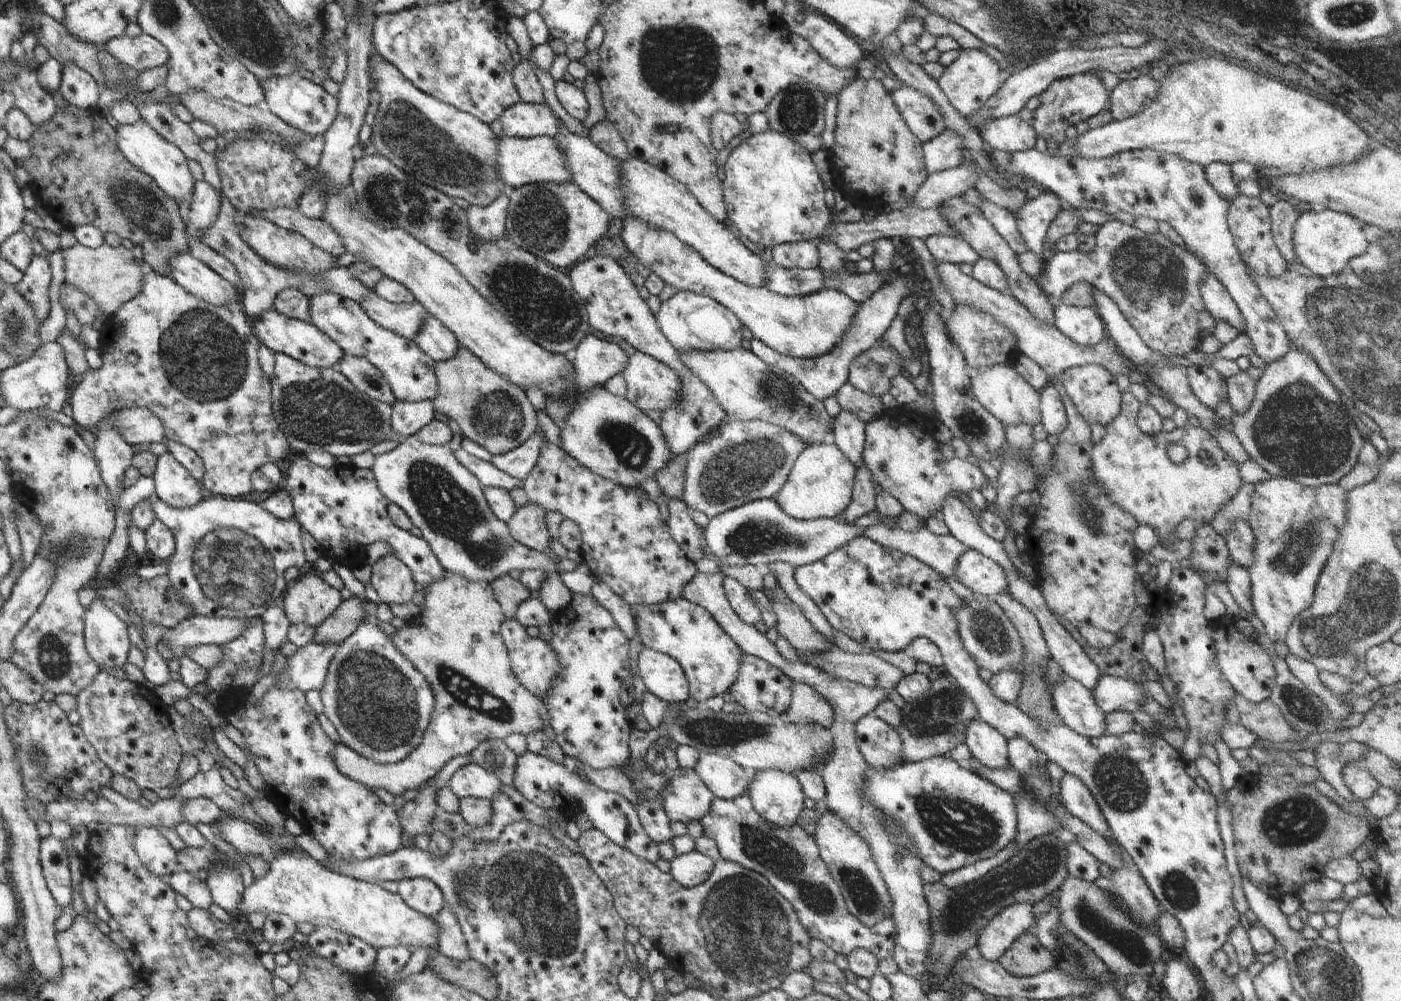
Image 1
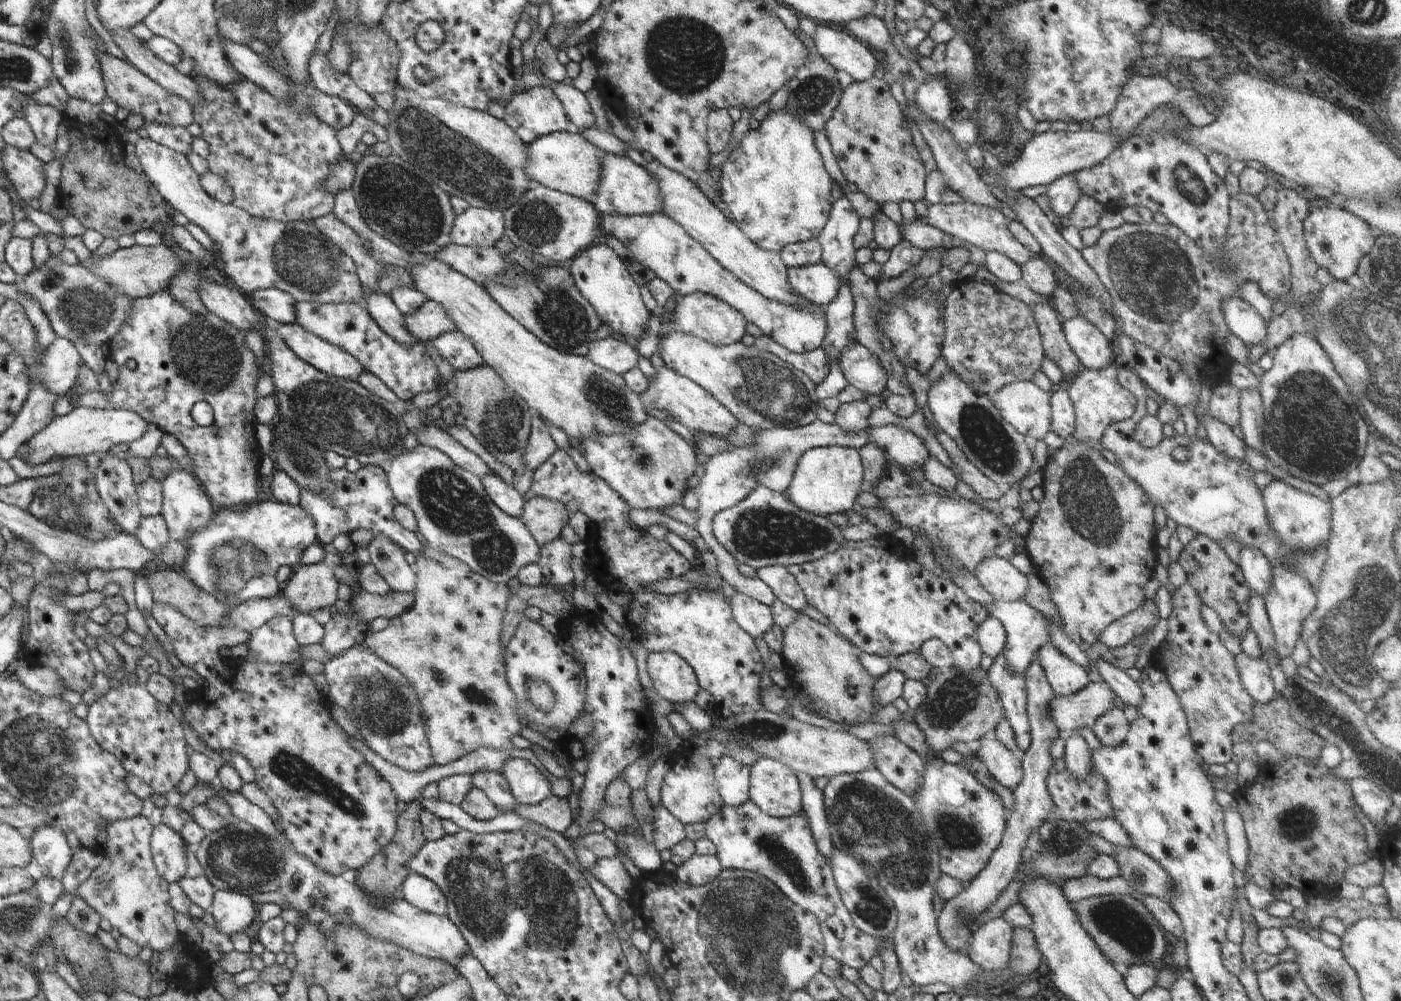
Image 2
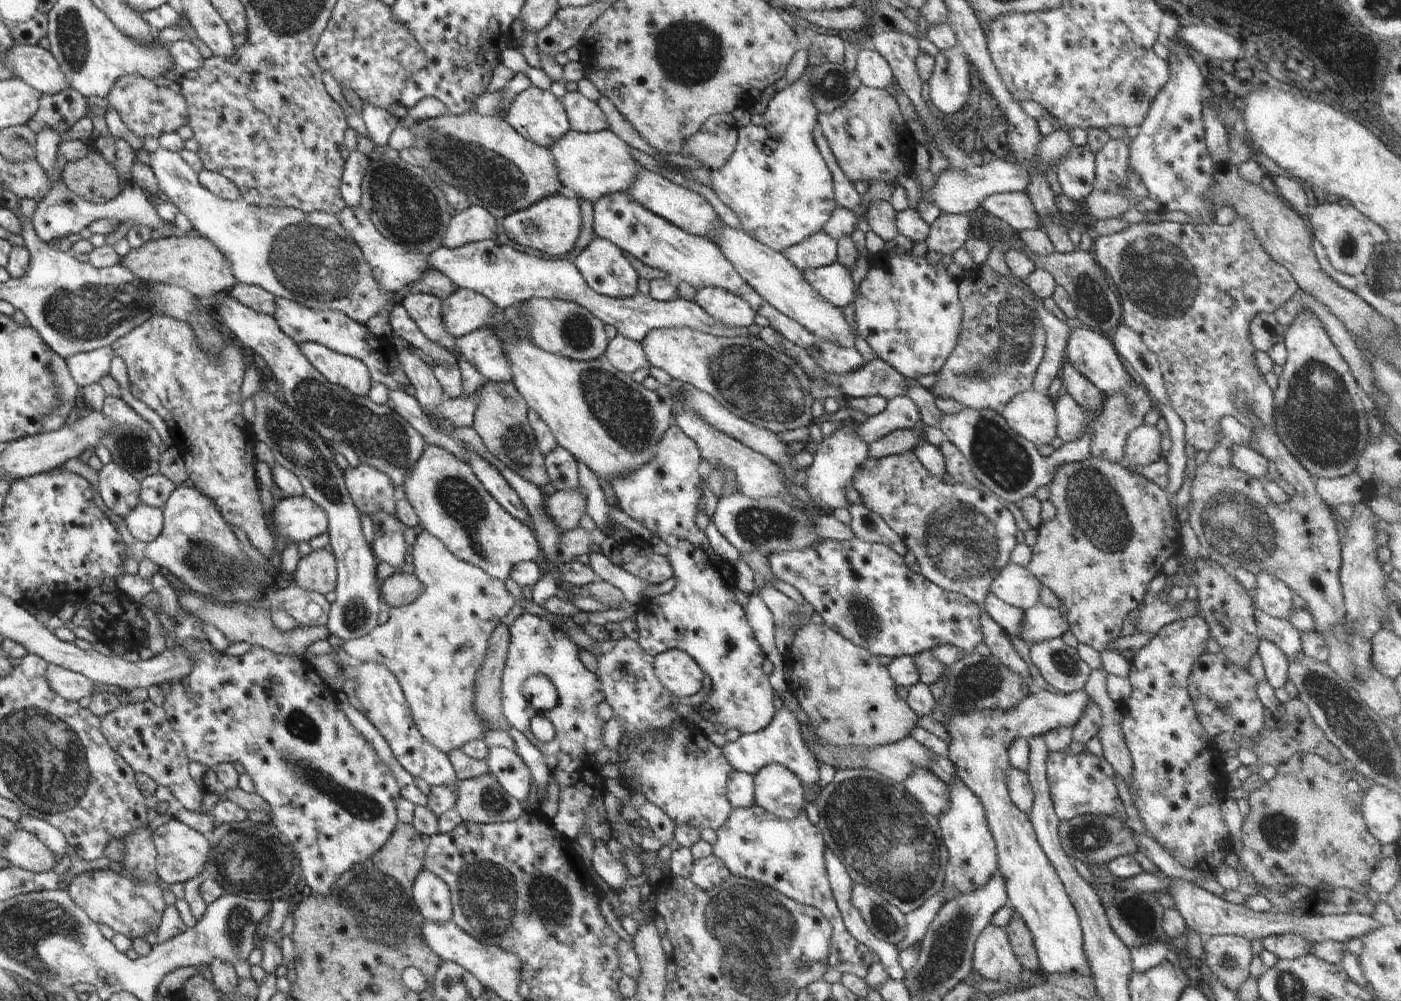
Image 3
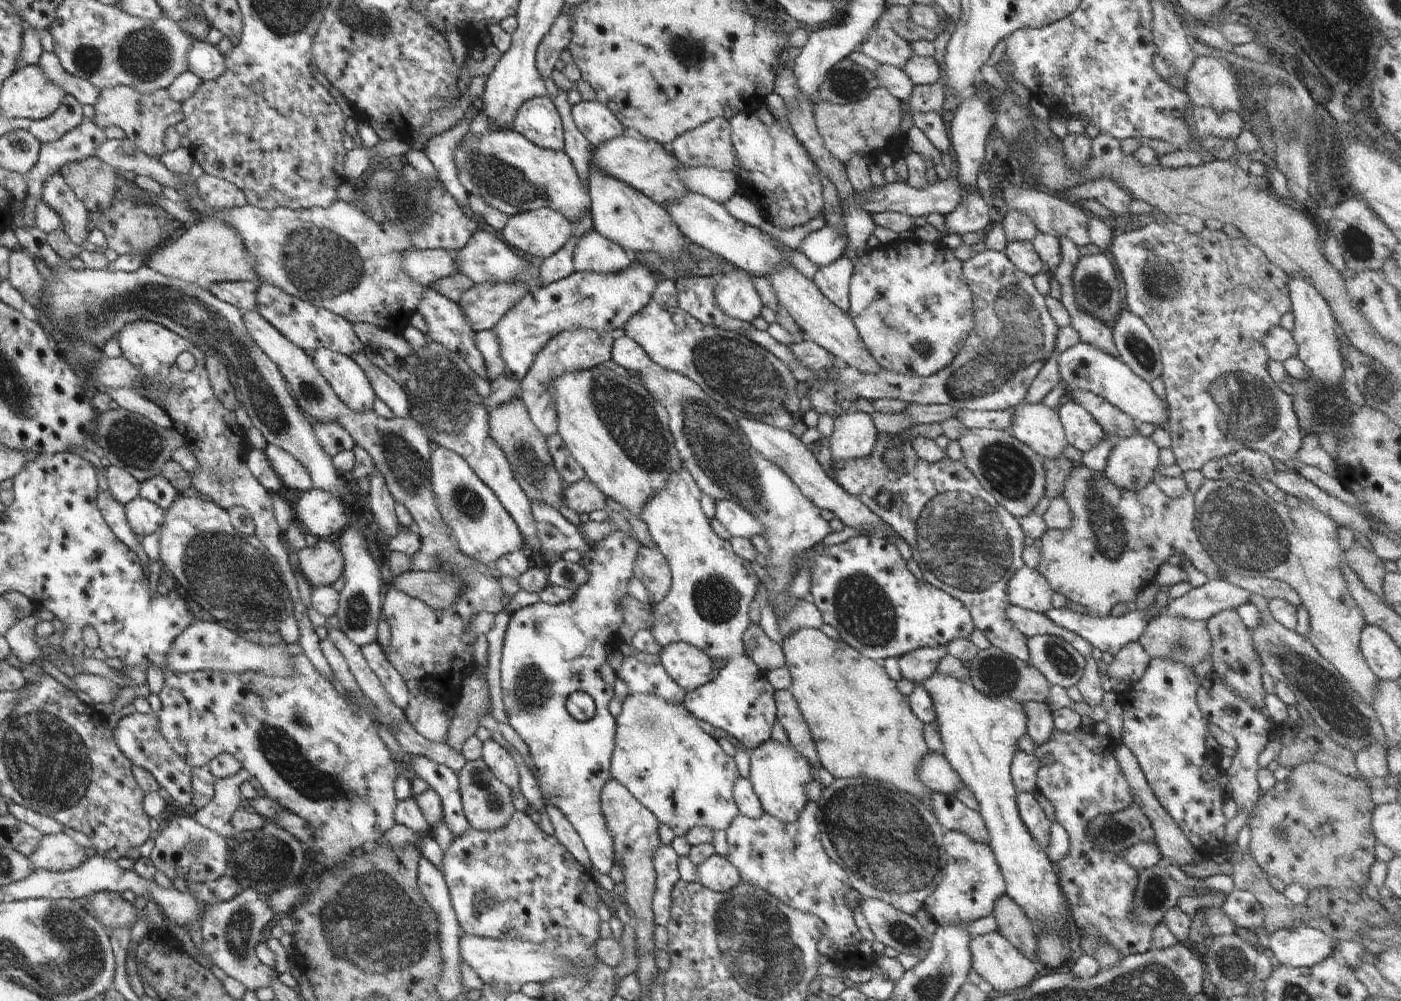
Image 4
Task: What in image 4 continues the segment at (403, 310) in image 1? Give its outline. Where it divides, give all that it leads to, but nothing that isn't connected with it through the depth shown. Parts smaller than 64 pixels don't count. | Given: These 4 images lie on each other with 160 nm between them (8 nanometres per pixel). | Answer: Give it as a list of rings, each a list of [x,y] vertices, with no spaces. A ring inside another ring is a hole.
[[[520,281],[483,282],[474,284],[470,290],[464,291],[459,305],[471,329],[477,333],[493,329],[528,293],[529,288]]]

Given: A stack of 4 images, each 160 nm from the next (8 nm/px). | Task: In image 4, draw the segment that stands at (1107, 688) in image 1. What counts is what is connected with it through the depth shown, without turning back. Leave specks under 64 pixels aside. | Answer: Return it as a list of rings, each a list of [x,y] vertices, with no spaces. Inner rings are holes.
[[[936,672],[919,685],[929,693],[935,708],[935,720],[938,722],[938,732],[943,746],[941,754],[946,757],[950,766],[963,780],[963,784],[972,791],[978,801],[978,813],[982,816],[991,838],[989,844],[991,852],[994,853],[1005,880],[1005,893],[1022,908],[1036,926],[1036,930],[1050,929],[1062,933],[1065,939],[1068,938],[1068,924],[1065,917],[1068,906],[1059,884],[1056,864],[1048,859],[1046,851],[1035,838],[1030,836],[1024,826],[1017,807],[1018,792],[1011,779],[1011,762],[1018,751],[1017,742],[1027,732],[1027,716],[1023,706],[1019,700],[983,693],[970,683]]]

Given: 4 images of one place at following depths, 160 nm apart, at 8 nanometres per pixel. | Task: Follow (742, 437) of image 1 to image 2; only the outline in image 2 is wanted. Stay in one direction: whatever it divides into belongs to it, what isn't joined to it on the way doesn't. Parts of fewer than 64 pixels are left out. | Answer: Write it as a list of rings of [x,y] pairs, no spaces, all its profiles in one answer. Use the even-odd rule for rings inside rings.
[[[819,419],[809,425],[794,428],[773,428],[760,431],[756,437],[756,446],[737,448],[732,446],[729,451],[722,451],[710,458],[702,458],[699,466],[699,474],[695,478],[693,489],[699,498],[699,519],[695,528],[708,544],[709,551],[717,560],[717,571],[719,575],[733,586],[738,593],[749,596],[758,605],[774,604],[776,595],[772,589],[758,577],[747,579],[737,569],[737,560],[715,539],[712,530],[713,516],[721,510],[734,506],[738,501],[744,500],[757,486],[764,485],[766,488],[782,493],[789,488],[798,459],[807,450],[814,447],[829,447],[838,445],[841,447],[852,447],[859,449],[866,443],[870,443],[868,428],[859,431],[843,431],[836,423],[823,423]]]

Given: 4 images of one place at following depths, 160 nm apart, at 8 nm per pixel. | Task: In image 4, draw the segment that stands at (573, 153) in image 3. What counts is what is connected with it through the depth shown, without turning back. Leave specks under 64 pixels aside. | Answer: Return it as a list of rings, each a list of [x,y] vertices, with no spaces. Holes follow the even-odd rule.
[[[621,137],[609,140],[598,148],[592,148],[591,158],[605,174],[625,182],[633,189],[645,194],[651,201],[666,207],[679,199],[682,199],[689,191],[682,177],[677,173],[682,165],[671,152],[667,152],[659,142],[655,140],[637,140],[633,137]]]

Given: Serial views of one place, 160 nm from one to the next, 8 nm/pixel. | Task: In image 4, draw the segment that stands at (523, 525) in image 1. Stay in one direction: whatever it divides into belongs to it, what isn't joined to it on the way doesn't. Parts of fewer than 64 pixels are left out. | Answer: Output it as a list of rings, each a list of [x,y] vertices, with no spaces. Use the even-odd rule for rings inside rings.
[[[588,478],[566,485],[563,490],[563,501],[578,514],[606,510],[607,499]]]

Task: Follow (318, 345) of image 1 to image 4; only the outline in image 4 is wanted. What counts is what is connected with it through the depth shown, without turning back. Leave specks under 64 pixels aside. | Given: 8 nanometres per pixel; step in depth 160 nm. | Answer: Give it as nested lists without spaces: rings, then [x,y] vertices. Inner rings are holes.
[[[318,349],[312,352],[312,360],[336,396],[351,411],[373,410],[376,393],[363,368],[353,358],[330,349]]]

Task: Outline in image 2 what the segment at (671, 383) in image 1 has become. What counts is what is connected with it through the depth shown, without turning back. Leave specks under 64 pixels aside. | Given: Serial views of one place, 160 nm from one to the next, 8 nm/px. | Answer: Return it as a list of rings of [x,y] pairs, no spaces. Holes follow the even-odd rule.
[[[666,366],[656,373],[654,380],[650,382],[648,379],[648,389],[639,394],[645,411],[650,417],[656,417],[661,421],[674,420],[690,430],[710,433],[717,437],[730,436],[732,430],[740,423],[725,406],[693,380],[683,377]]]

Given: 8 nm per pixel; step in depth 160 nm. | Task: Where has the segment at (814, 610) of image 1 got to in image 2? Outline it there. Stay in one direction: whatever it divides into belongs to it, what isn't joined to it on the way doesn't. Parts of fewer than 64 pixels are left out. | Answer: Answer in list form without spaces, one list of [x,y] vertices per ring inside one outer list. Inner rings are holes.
[[[780,565],[765,566],[759,568],[755,576],[772,589],[778,600],[791,606],[798,613],[809,605],[798,581],[793,574],[788,572],[786,567]]]

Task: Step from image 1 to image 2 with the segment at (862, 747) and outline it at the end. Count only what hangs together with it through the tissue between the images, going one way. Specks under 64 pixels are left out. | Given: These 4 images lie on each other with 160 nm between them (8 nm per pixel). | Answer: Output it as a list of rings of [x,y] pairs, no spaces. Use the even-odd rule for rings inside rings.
[[[894,735],[876,737],[868,742],[875,758],[875,768],[890,784],[914,799],[923,784],[923,758]]]

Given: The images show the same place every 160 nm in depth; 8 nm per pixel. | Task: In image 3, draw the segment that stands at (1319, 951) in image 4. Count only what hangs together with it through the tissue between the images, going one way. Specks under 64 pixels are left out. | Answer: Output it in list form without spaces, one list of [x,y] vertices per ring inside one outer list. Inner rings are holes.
[[[1299,934],[1268,935],[1262,940],[1262,946],[1272,952],[1278,959],[1293,961],[1310,954],[1314,943],[1302,938]]]

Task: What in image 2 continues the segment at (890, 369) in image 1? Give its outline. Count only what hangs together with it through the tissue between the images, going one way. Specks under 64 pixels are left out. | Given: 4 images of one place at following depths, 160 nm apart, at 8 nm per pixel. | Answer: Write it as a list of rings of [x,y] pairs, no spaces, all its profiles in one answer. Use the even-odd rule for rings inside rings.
[[[854,341],[844,348],[838,358],[842,374],[852,385],[869,394],[880,394],[885,390],[887,372],[880,360],[868,348]]]

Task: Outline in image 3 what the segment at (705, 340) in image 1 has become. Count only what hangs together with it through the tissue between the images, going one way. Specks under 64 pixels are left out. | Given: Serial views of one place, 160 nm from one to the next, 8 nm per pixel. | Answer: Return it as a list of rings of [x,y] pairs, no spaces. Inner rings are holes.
[[[704,287],[697,290],[695,303],[712,318],[731,327],[749,327],[756,315],[752,307],[737,294],[718,287]]]

